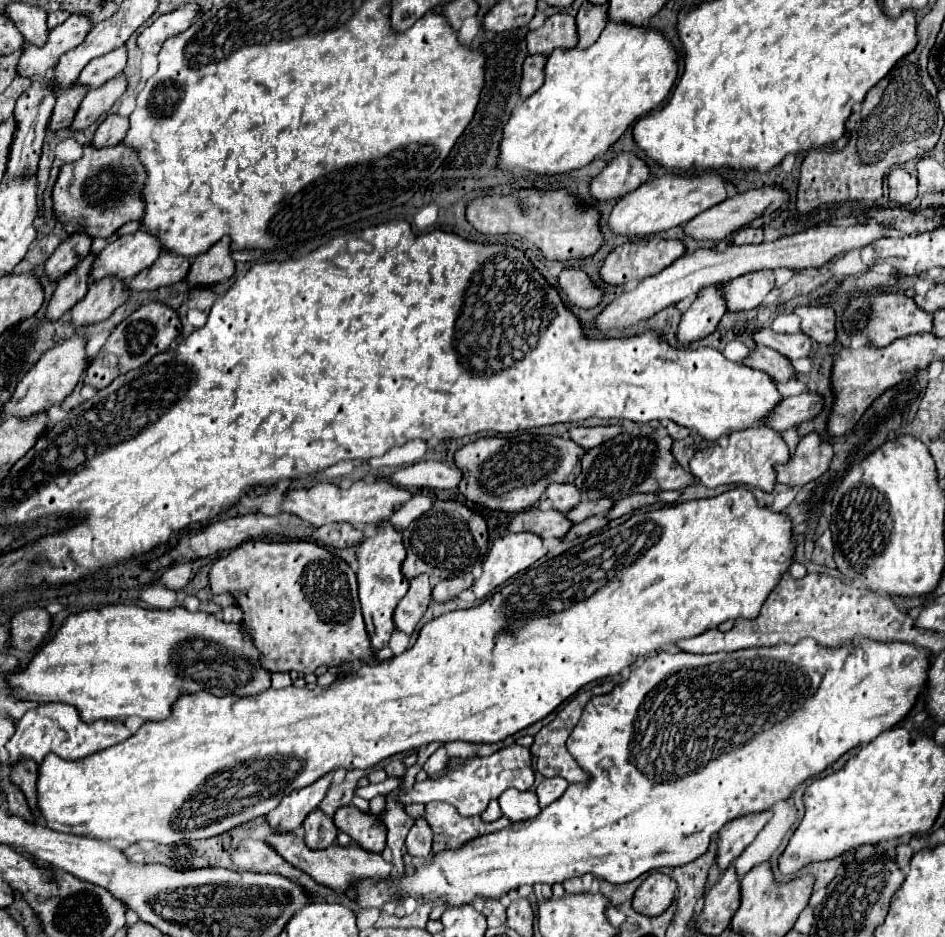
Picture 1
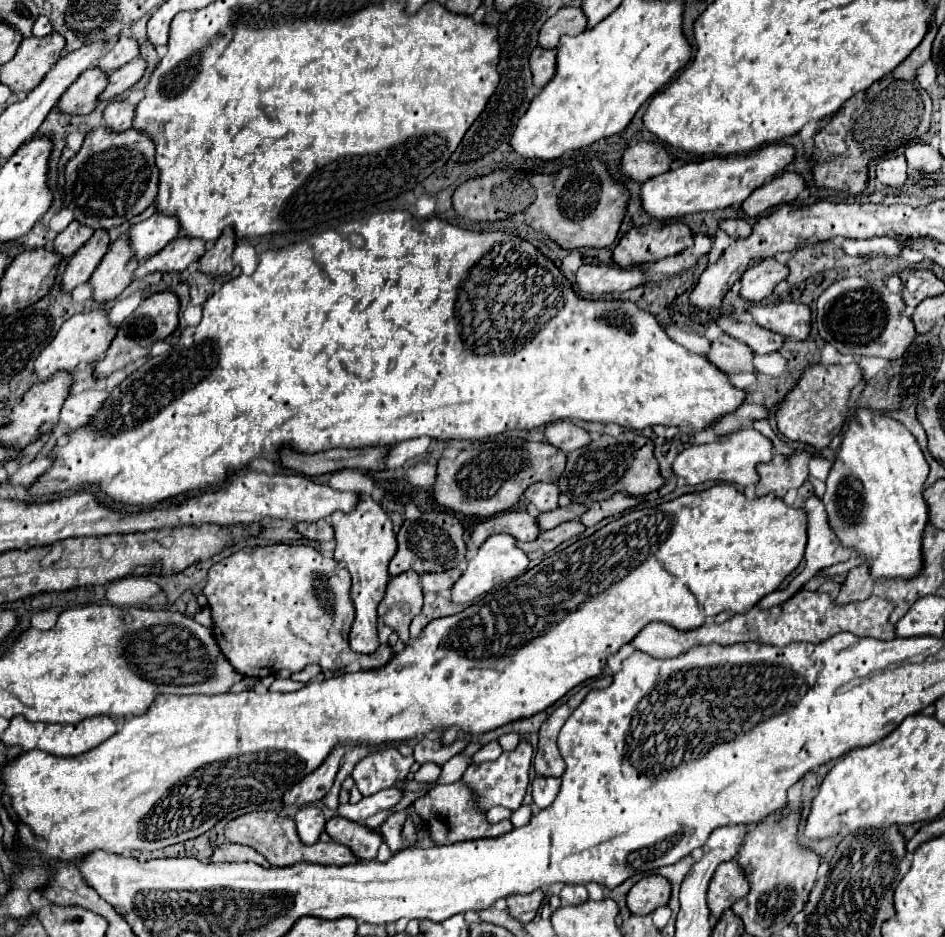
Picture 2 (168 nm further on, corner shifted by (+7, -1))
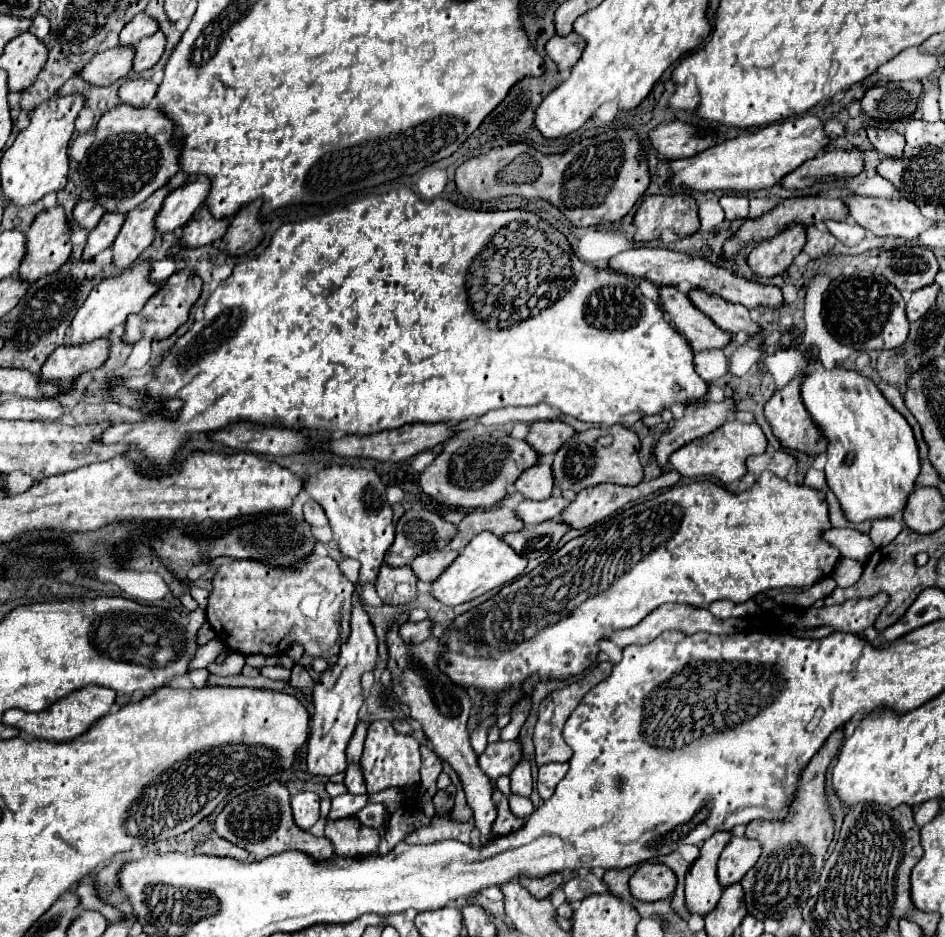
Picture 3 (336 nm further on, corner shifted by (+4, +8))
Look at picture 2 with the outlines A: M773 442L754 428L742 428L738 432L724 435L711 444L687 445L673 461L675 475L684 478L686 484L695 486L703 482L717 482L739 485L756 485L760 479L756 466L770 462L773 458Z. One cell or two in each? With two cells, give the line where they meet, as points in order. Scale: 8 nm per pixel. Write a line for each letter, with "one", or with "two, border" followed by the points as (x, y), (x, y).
A: one

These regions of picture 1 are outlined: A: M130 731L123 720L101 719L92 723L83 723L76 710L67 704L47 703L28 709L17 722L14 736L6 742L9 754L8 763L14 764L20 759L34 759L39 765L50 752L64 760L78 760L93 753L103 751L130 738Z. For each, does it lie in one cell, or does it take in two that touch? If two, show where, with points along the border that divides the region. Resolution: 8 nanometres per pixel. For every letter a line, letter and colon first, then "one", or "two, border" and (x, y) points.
A: one

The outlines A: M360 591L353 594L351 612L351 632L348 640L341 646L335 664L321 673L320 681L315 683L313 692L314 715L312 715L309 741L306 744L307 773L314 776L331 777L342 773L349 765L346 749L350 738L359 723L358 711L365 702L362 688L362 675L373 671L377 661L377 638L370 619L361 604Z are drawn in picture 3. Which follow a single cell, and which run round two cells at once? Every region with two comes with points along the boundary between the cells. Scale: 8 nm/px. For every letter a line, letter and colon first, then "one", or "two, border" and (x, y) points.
A: one

